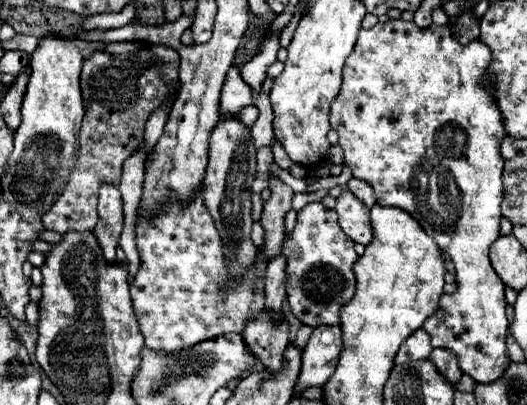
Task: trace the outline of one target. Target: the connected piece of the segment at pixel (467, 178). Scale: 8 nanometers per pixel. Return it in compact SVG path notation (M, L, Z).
M389 20L389 22L377 22L371 30L359 30L355 48L351 56L347 58L343 66L343 84L339 90L339 96L331 104L331 128L339 134L339 144L345 150L345 164L351 168L353 178L365 180L371 184L375 192L375 202L381 206L395 206L405 212L409 212L421 226L423 230L437 242L441 252L445 252L453 264L455 264L455 282L457 290L453 294L443 294L441 296L441 308L423 324L423 330L431 334L431 344L433 348L445 348L453 352L459 360L461 372L471 376L479 384L495 382L497 378L503 376L503 370L511 364L511 358L505 348L505 338L509 336L509 322L505 316L505 286L499 284L499 276L495 274L491 262L489 262L489 246L499 238L499 220L501 220L501 200L503 200L503 158L499 152L501 140L507 136L503 122L501 122L501 112L495 106L493 90L485 88L481 84L483 76L487 74L487 66L491 62L491 50L481 42L475 40L467 46L461 46L453 36L451 36L451 26L434 26L433 28L420 29L413 22L403 22L403 20Z

